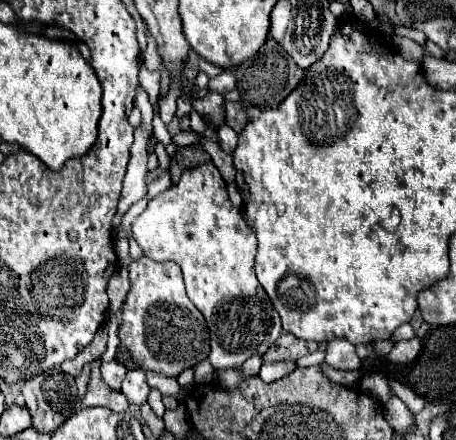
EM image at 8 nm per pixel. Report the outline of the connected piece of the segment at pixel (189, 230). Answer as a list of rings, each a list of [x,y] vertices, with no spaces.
[[[202,163],[194,169],[188,169],[180,175],[180,181],[172,185],[168,191],[156,195],[142,215],[132,223],[132,235],[136,243],[142,247],[144,255],[154,261],[176,261],[182,269],[186,293],[190,301],[200,309],[208,323],[210,331],[210,363],[216,371],[232,369],[242,365],[254,353],[264,355],[268,347],[280,337],[280,315],[274,313],[272,303],[266,297],[266,291],[256,279],[254,273],[254,257],[258,249],[258,241],[254,231],[244,223],[240,209],[234,207],[228,199],[226,183],[214,163]]]

